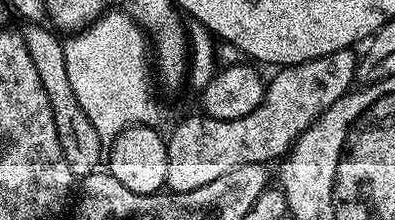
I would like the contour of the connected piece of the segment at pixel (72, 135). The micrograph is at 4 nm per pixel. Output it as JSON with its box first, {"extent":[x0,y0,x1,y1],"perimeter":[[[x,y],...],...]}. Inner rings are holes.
{"extent":[24,26,103,180],"perimeter":[[[42,26],[28,27],[24,30],[26,47],[32,56],[32,64],[36,64],[36,72],[40,72],[40,80],[48,92],[48,104],[52,104],[52,120],[56,120],[56,136],[60,140],[60,152],[64,152],[64,160],[68,160],[68,168],[75,179],[81,180],[99,169],[98,145],[103,139],[100,132],[92,128],[92,120],[84,116],[84,108],[80,108],[80,100],[76,100],[72,86],[68,84],[64,44],[53,34],[55,31],[50,30],[45,30]]]}

